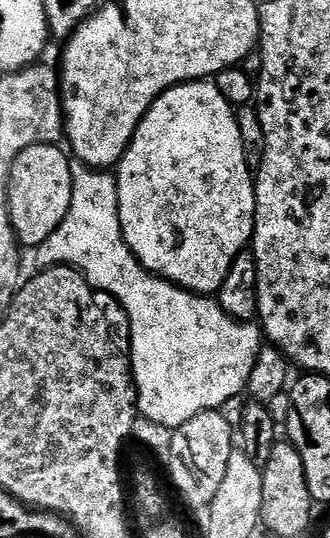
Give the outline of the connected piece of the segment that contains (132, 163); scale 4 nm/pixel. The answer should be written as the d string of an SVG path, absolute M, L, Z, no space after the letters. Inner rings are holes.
M200 80L197 82L182 82L173 86L162 95L145 112L143 119L137 124L131 143L117 163L115 192L119 197L119 228L123 240L133 256L143 269L166 282L172 282L183 290L190 290L196 296L211 296L218 291L223 278L230 270L237 255L245 250L250 243L255 224L255 183L252 167L247 167L247 150L243 147L243 134L239 131L239 122L235 119L236 111L232 105L221 96L214 81Z

